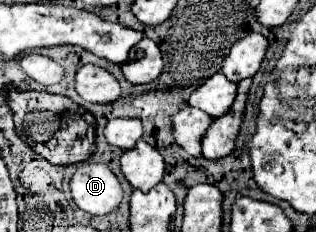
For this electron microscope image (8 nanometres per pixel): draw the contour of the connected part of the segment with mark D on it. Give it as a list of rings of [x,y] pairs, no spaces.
[[[81,164],[71,178],[71,196],[89,214],[109,214],[123,200],[117,176],[105,164]]]

